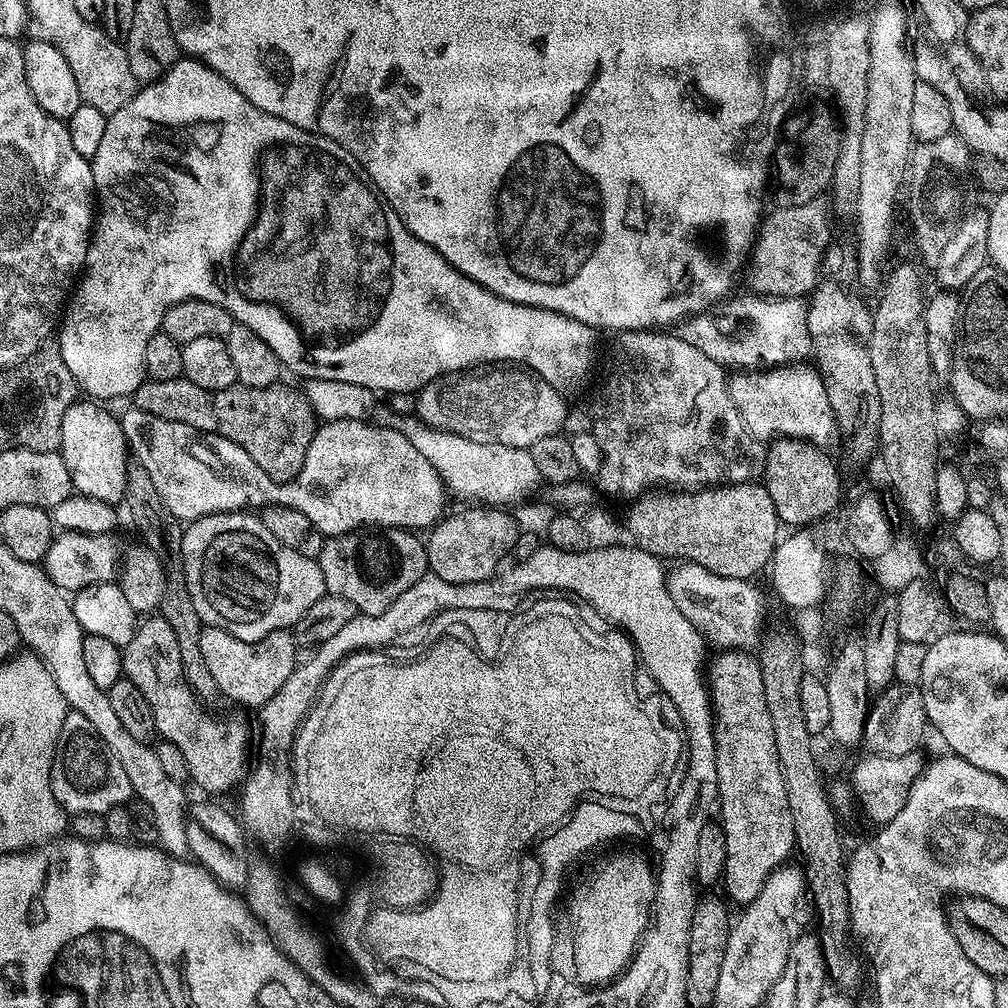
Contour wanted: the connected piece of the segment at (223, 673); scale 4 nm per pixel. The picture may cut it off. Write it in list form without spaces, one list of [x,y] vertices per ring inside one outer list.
[[[205,626],[202,630],[202,654],[214,677],[218,682],[220,696],[229,696],[236,704],[245,704],[253,710],[259,709],[278,689],[290,678],[298,663],[298,645],[295,635],[291,631],[271,632],[266,638],[254,642],[242,642],[242,638],[234,638],[221,628],[210,628]]]

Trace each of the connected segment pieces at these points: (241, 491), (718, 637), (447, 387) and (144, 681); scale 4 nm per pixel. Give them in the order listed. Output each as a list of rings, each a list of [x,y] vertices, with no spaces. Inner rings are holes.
[[[135,406],[129,407],[129,412],[125,416],[121,415],[119,417],[119,422],[125,438],[128,439],[128,447],[134,453],[135,463],[146,466],[146,470],[154,482],[154,487],[158,489],[162,502],[166,502],[166,510],[170,510],[170,514],[174,514],[174,518],[178,518],[181,522],[191,522],[203,516],[218,514],[219,512],[248,512],[249,510],[262,509],[267,504],[281,504],[306,514],[306,518],[310,518],[313,528],[327,538],[330,536],[341,536],[347,532],[364,530],[369,526],[375,526],[376,528],[406,528],[409,530],[421,530],[420,528],[424,528],[423,530],[428,530],[446,512],[446,509],[444,509],[446,489],[440,481],[440,475],[434,470],[434,466],[430,466],[430,462],[426,462],[426,458],[422,458],[422,454],[418,454],[418,450],[414,450],[414,446],[410,446],[410,442],[406,442],[406,438],[402,438],[402,434],[398,434],[392,428],[378,428],[375,424],[363,424],[357,420],[330,420],[321,423],[316,429],[315,438],[310,442],[310,450],[302,470],[297,474],[295,480],[291,480],[288,484],[280,484],[277,480],[272,480],[270,474],[266,474],[266,470],[262,470],[262,466],[258,466],[258,462],[254,462],[254,458],[250,458],[250,454],[246,454],[246,450],[242,450],[242,446],[238,446],[234,442],[216,435],[215,432],[194,430],[194,426],[186,426],[182,422],[170,422],[166,418],[154,418],[154,414],[146,414]]]
[[[681,563],[667,573],[670,598],[682,610],[686,622],[698,630],[709,645],[716,650],[752,650],[761,643],[764,628],[764,600],[755,583],[738,578],[722,578],[706,570],[706,566]]]
[[[481,366],[470,368],[467,372],[453,372],[450,376],[439,376],[421,388],[415,397],[415,415],[432,428],[470,438],[470,442],[486,442],[498,446],[514,446],[531,449],[538,438],[557,435],[564,427],[564,419],[570,411],[565,397],[542,377],[523,366]]]
[[[152,614],[147,617],[148,620],[137,627],[136,633],[130,640],[129,644],[122,648],[124,653],[124,676],[134,682],[134,686],[138,686],[138,690],[142,690],[142,694],[146,697],[146,702],[150,702],[150,710],[154,710],[154,726],[156,727],[160,740],[169,740],[174,746],[178,746],[178,751],[186,757],[186,770],[188,771],[188,779],[194,785],[197,784],[204,792],[228,792],[231,788],[239,789],[244,784],[246,777],[250,771],[250,756],[248,760],[248,728],[236,716],[228,716],[225,720],[219,720],[216,716],[211,716],[208,712],[203,712],[201,701],[198,699],[192,687],[184,680],[184,671],[182,670],[182,658],[178,658],[178,641],[174,639],[174,630],[170,630],[170,622],[166,622],[158,614]]]

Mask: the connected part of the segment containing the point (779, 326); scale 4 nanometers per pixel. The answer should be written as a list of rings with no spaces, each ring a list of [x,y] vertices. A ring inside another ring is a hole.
[[[733,295],[717,303],[714,311],[697,312],[687,317],[678,328],[682,342],[698,346],[706,358],[714,358],[714,362],[722,366],[733,364],[736,370],[760,370],[765,366],[803,361],[804,355],[807,357],[812,351],[807,303],[800,298],[747,295]]]

